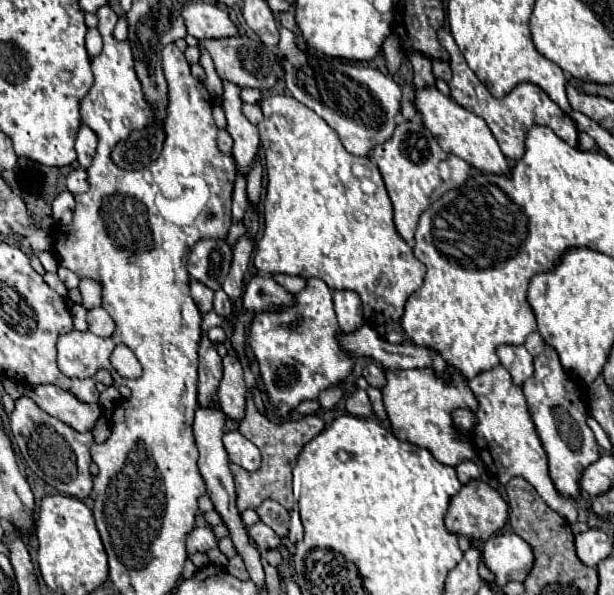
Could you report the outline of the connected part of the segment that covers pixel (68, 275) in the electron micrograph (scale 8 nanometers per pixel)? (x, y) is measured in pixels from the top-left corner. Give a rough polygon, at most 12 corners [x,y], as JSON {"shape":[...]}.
{"shape":[[58,267],[58,277],[68,289],[76,289],[78,279],[70,269]]}

